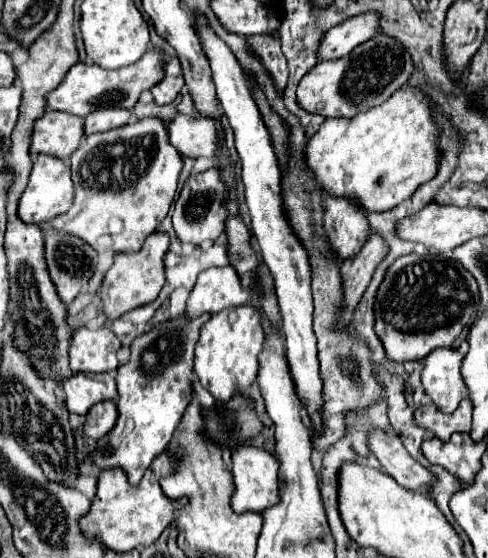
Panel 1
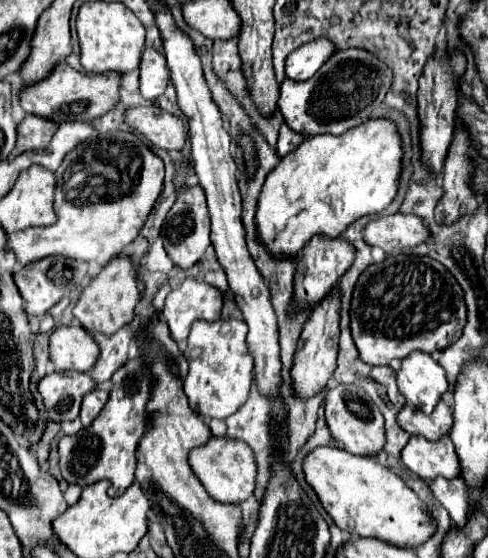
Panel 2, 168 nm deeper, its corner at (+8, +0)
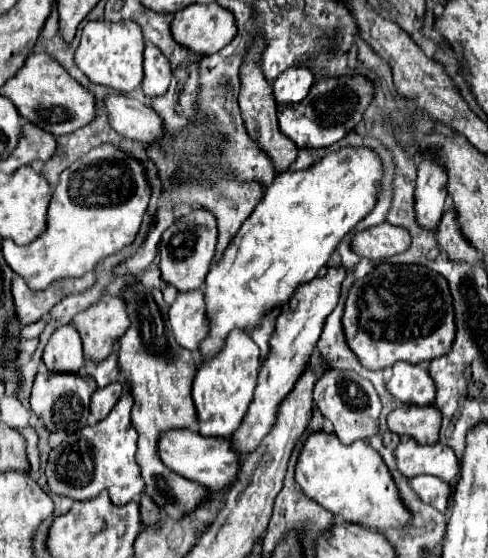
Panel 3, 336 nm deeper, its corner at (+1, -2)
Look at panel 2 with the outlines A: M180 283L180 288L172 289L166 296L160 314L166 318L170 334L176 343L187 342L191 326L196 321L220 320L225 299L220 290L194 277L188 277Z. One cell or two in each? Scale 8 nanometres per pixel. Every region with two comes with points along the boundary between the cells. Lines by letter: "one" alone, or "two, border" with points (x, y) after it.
A: one

